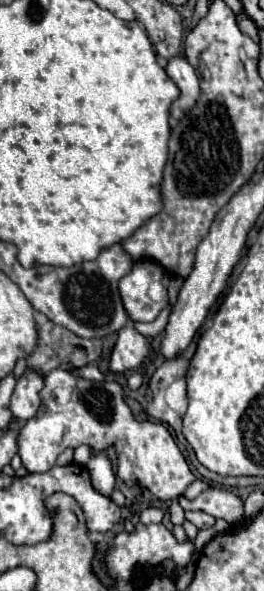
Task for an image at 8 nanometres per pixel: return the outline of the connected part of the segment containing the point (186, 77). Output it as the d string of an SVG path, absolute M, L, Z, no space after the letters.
M184 57L170 59L166 71L168 77L180 89L180 99L172 105L172 117L182 119L184 115L188 115L188 111L196 105L196 99L200 97L200 81L194 67Z

